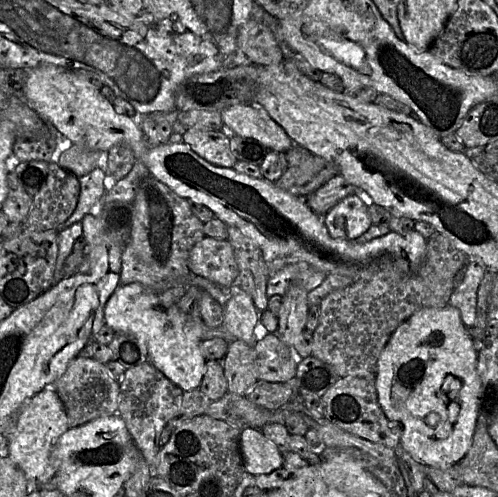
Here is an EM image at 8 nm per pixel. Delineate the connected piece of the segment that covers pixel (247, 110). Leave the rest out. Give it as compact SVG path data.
M254 103L233 105L221 114L223 126L230 135L252 137L271 151L284 154L293 146L286 132Z

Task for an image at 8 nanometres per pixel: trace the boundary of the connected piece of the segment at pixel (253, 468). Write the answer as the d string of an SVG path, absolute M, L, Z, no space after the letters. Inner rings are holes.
M242 428L240 453L245 471L254 476L269 474L283 465L282 453L257 428Z

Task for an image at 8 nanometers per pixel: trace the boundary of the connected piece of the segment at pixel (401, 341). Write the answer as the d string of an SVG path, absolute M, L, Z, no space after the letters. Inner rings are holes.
M450 304L441 308L422 308L403 321L392 333L379 356L375 371L375 385L378 393L378 401L386 417L390 422L397 422L402 427L400 434L401 448L415 460L431 468L447 468L459 463L467 454L472 444L477 423L481 397L481 379L477 370L476 344L470 335L470 330L465 327L457 308Z

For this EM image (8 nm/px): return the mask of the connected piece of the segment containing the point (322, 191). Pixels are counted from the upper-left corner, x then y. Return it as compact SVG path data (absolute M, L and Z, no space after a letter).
M338 174L307 196L306 203L314 213L324 216L339 201L355 192L358 192L356 187Z

